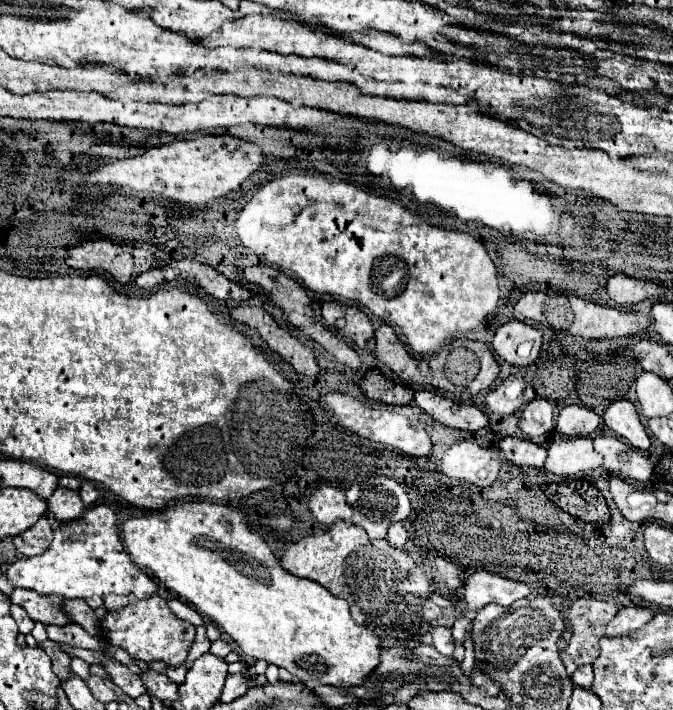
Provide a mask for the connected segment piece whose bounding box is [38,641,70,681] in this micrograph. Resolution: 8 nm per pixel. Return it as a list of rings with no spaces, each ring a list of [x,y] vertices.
[[[44,641],[44,643],[38,643],[38,647],[42,647],[48,657],[52,659],[52,671],[56,671],[56,677],[58,679],[68,679],[70,677],[70,655],[54,641]]]

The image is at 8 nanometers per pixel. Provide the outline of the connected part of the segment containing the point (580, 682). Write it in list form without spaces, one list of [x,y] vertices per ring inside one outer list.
[[[580,665],[580,667],[574,671],[572,681],[574,681],[574,685],[578,685],[578,687],[590,689],[590,685],[592,685],[592,665]]]

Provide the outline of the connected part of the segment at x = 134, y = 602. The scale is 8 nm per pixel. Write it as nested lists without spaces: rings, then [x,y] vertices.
[[[152,595],[144,601],[136,597],[128,597],[128,599],[130,603],[124,609],[108,611],[104,621],[100,621],[100,629],[106,641],[112,643],[114,647],[124,649],[132,659],[140,659],[140,661],[160,659],[166,665],[180,667],[186,661],[188,651],[194,643],[194,633],[196,633],[194,625],[178,619],[168,609],[166,599],[162,599],[160,595]]]

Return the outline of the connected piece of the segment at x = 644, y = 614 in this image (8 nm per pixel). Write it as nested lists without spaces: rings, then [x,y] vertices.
[[[622,607],[618,611],[618,615],[608,623],[606,635],[610,635],[610,637],[626,635],[626,633],[646,625],[652,617],[654,617],[654,611],[650,607]]]

